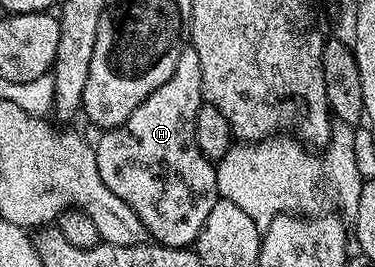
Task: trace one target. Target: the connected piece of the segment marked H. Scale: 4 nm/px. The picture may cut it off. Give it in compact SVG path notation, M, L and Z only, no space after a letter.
M186 45L170 81L166 81L166 85L158 85L158 89L154 89L154 93L150 93L150 97L146 97L134 113L130 113L121 127L105 130L101 134L104 136L94 143L98 173L102 173L106 189L110 189L114 197L122 197L122 201L138 213L138 221L146 225L149 236L161 247L191 248L220 194L213 160L207 159L202 149L198 149L198 141L194 141L194 117L198 117L203 97L202 61L198 61L196 50Z

